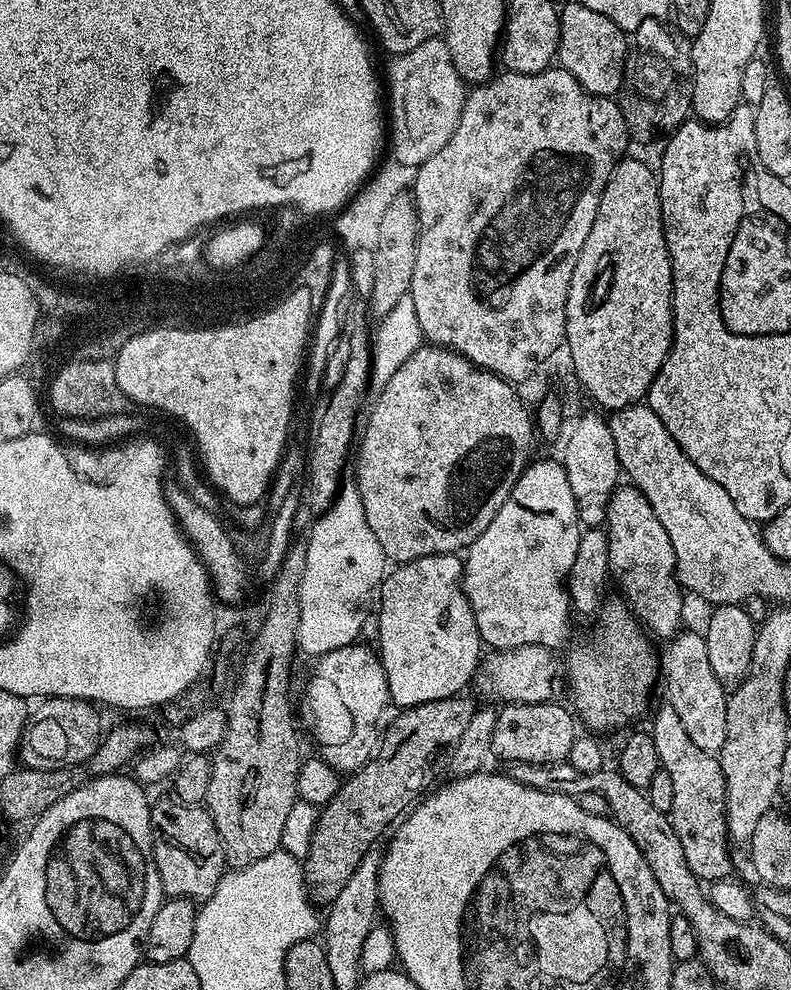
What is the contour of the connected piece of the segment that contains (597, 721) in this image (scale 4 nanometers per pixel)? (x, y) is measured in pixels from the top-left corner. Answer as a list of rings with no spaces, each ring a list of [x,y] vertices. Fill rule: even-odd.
[[[615,598],[599,609],[592,644],[580,644],[568,656],[570,708],[589,733],[612,732],[632,724],[648,708],[652,687],[657,687],[662,664],[653,643],[632,609]],[[580,715],[580,716],[579,716]],[[584,723],[584,724],[583,724]]]

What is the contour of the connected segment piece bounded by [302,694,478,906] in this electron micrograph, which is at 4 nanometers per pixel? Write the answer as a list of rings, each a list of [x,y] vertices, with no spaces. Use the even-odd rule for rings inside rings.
[[[464,694],[451,696],[397,711],[384,729],[383,743],[377,756],[363,768],[351,773],[341,783],[338,792],[319,809],[309,852],[302,860],[304,883],[308,885],[308,891],[317,905],[328,906],[338,897],[363,855],[377,843],[376,839],[384,831],[387,833],[437,783],[436,763],[440,759],[443,761],[456,747],[466,731],[466,726],[470,724],[471,716],[478,709],[477,705],[471,704],[466,697]]]

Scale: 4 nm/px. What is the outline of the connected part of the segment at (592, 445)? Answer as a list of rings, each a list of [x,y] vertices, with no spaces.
[[[594,414],[582,417],[573,426],[564,452],[560,454],[560,461],[566,470],[570,490],[573,491],[581,525],[588,528],[603,525],[607,519],[609,498],[619,485],[618,478],[622,472],[607,421]]]

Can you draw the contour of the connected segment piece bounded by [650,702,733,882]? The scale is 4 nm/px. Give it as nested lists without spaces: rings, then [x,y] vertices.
[[[666,702],[661,703],[656,717],[652,720],[650,731],[654,738],[654,746],[658,749],[660,767],[666,774],[670,774],[670,783],[674,786],[674,802],[670,819],[674,826],[674,834],[678,834],[678,842],[682,842],[682,854],[686,854],[686,862],[696,879],[701,882],[722,880],[733,875],[732,856],[728,853],[730,837],[728,834],[728,798],[726,796],[726,778],[722,774],[719,759],[713,753],[701,750],[686,734],[686,726],[678,722],[678,714],[674,706]]]

